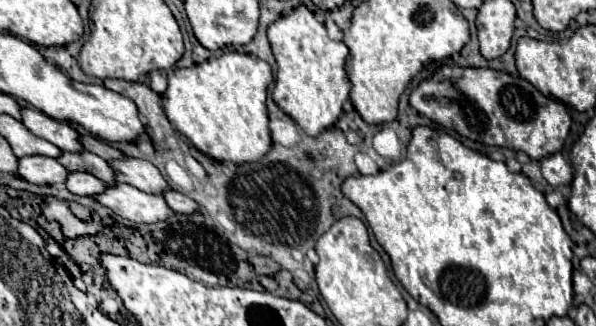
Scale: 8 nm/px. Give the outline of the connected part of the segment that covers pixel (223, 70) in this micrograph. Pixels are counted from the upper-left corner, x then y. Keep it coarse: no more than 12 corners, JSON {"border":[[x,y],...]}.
{"border":[[230,51],[168,75],[162,107],[204,155],[272,147],[266,61]]}

